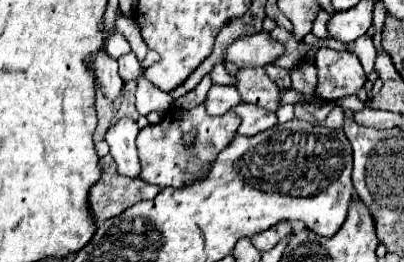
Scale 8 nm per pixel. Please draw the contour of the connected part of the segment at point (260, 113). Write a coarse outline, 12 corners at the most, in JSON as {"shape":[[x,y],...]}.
{"shape":[[238,104],[238,134],[256,136],[276,124],[276,114],[256,104]]}

